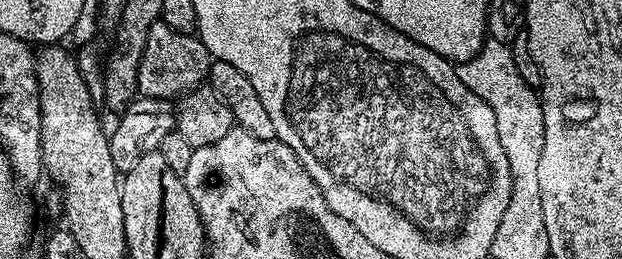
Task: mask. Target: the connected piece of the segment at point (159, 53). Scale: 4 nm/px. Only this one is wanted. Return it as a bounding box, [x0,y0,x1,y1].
[138,22,210,100]

